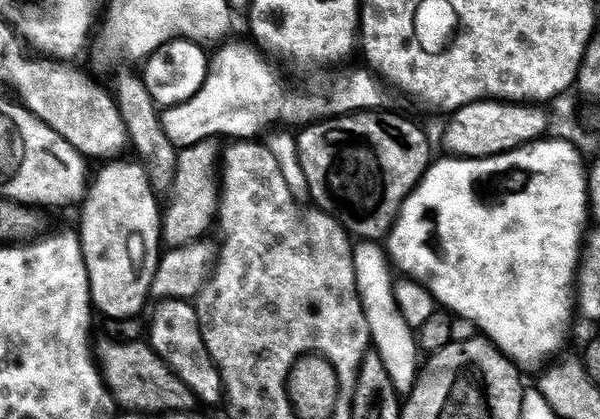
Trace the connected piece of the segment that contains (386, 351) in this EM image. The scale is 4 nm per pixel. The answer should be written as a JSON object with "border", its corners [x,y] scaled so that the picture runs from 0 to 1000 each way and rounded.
{"border":[[[630,578],[592,580],[590,642],[593,644],[593,683],[600,702],[600,721],[607,730],[607,759],[613,759],[613,788],[622,838],[630,842],[633,864],[670,857],[672,840],[683,831],[680,800],[687,785],[680,778],[680,768],[673,768],[673,749],[667,749],[667,730],[660,721],[657,699],[660,659],[653,647],[645,594]]]}

